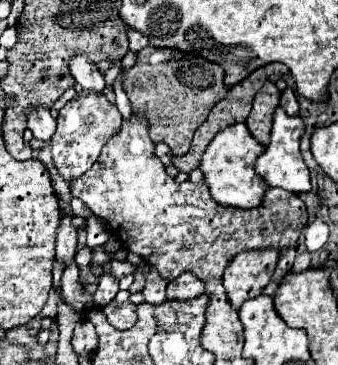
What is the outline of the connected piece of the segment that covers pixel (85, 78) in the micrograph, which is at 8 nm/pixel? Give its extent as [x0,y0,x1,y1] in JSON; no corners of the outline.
[69,57,105,93]

